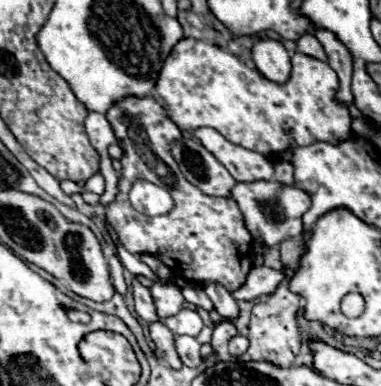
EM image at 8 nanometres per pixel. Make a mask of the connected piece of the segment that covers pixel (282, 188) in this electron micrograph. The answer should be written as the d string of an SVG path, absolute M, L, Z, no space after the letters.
M280 181L236 183L236 187L232 189L232 197L236 199L244 215L244 223L256 247L268 249L280 245L284 239L302 233L302 215L310 207L310 195L306 191L300 191L296 185L282 185Z

